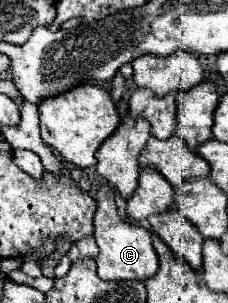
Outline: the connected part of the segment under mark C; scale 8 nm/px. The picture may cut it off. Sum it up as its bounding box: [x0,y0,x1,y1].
[94,186,158,280]

